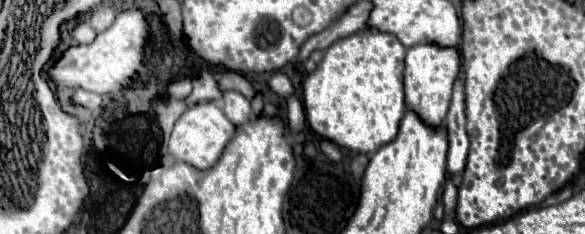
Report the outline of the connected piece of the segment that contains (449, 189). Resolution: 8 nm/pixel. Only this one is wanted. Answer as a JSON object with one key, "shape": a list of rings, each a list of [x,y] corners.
{"shape":[[[447,177],[445,185],[443,185],[443,207],[445,207],[445,215],[451,215],[455,211],[455,205],[457,205],[457,187],[455,187],[455,181],[451,177]]]}

